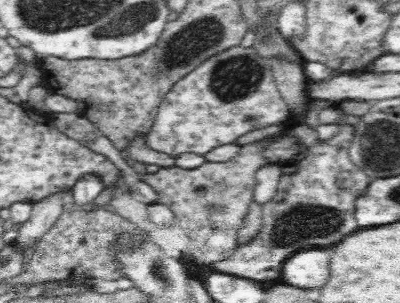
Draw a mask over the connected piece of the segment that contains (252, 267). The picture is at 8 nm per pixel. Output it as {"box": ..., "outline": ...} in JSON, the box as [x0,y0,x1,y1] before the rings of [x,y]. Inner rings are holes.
{"box":[211,119,372,280],"outline":[[[343,119],[339,122],[337,134],[331,138],[319,138],[315,129],[302,122],[290,129],[290,134],[308,150],[306,156],[299,160],[299,168],[293,174],[279,176],[275,196],[262,204],[263,226],[257,231],[257,236],[238,245],[230,258],[211,266],[217,272],[249,280],[273,280],[279,276],[281,260],[293,252],[307,246],[331,246],[343,236],[355,232],[357,224],[351,214],[355,212],[355,199],[365,192],[372,178],[367,177],[348,157],[347,149],[352,143],[353,133],[354,126]]]}

